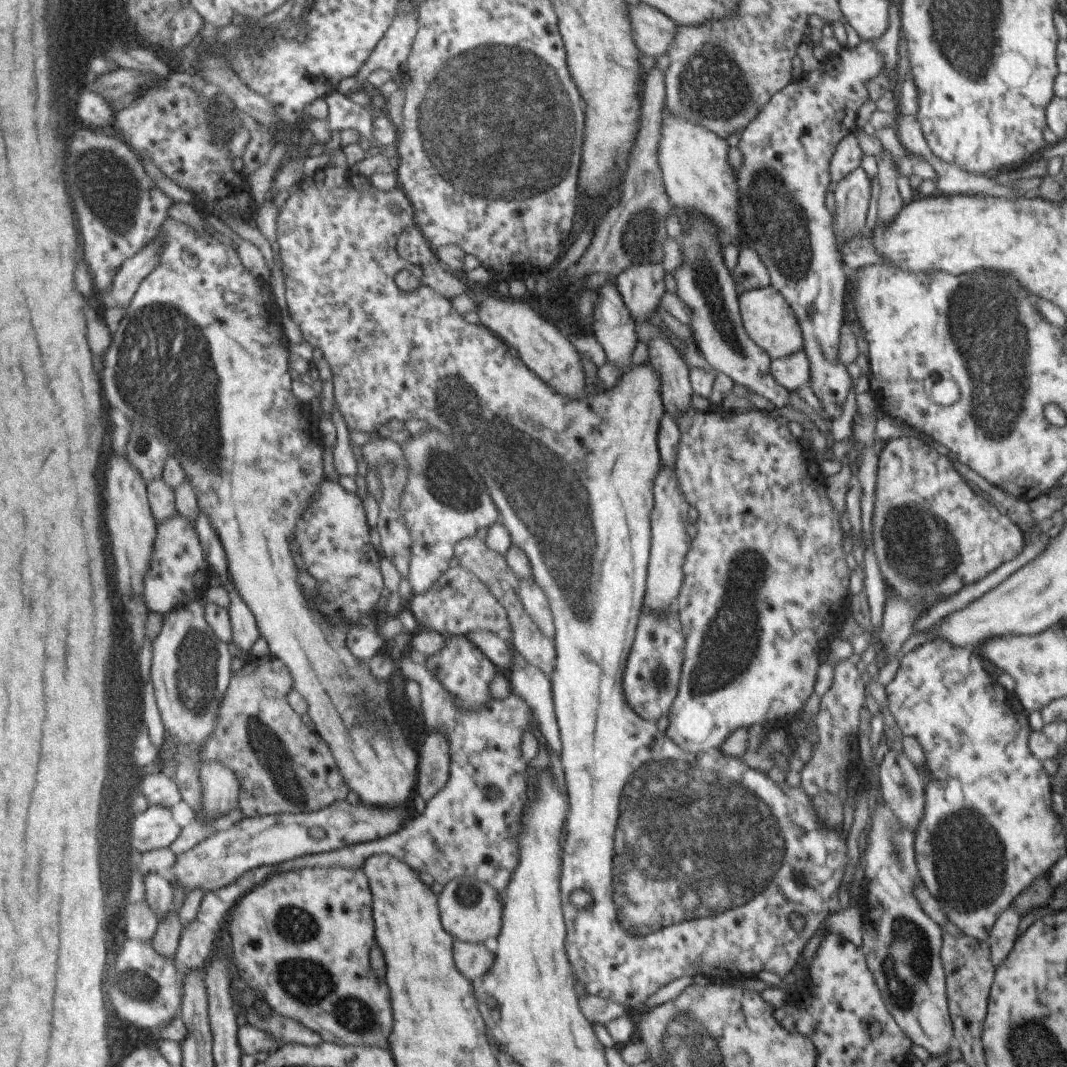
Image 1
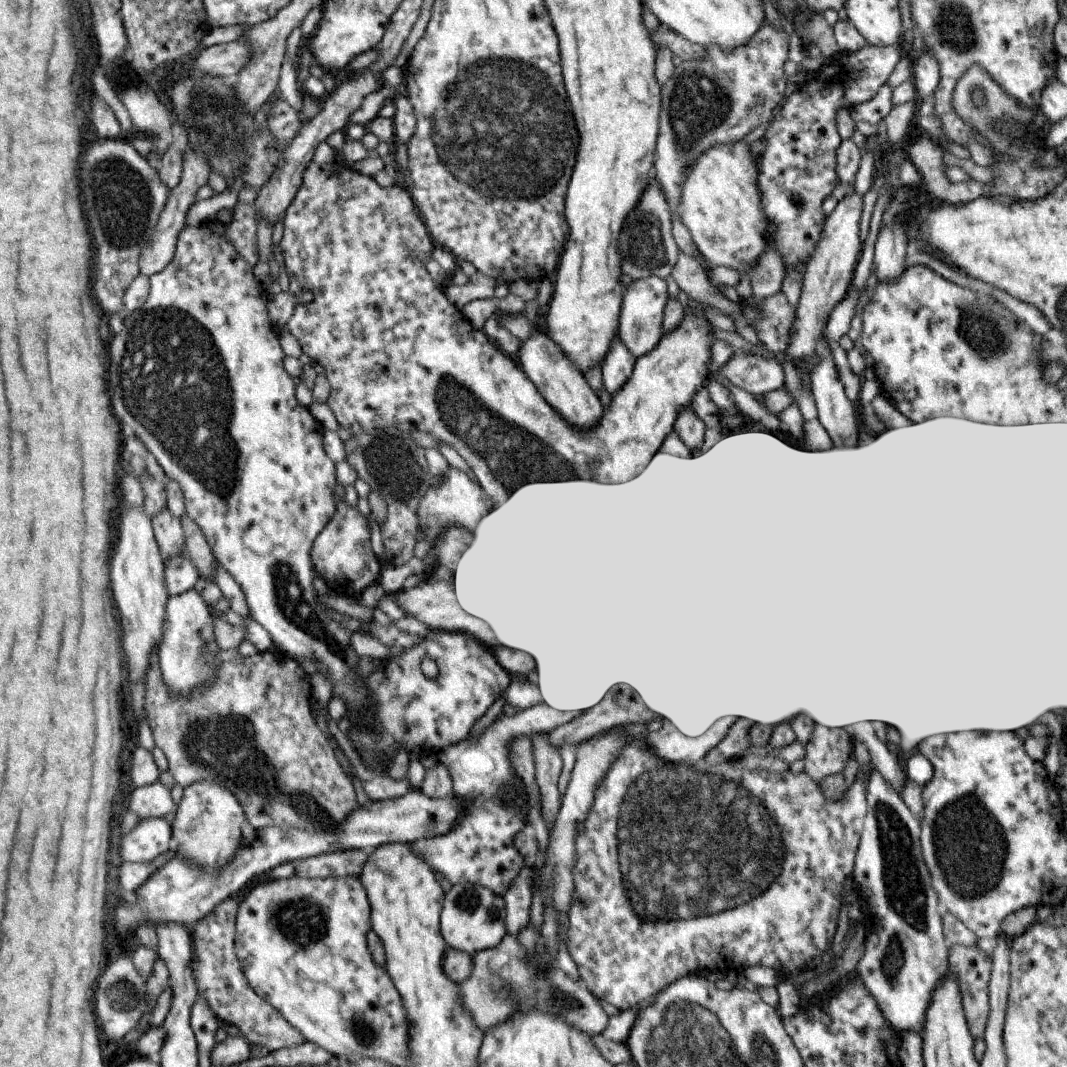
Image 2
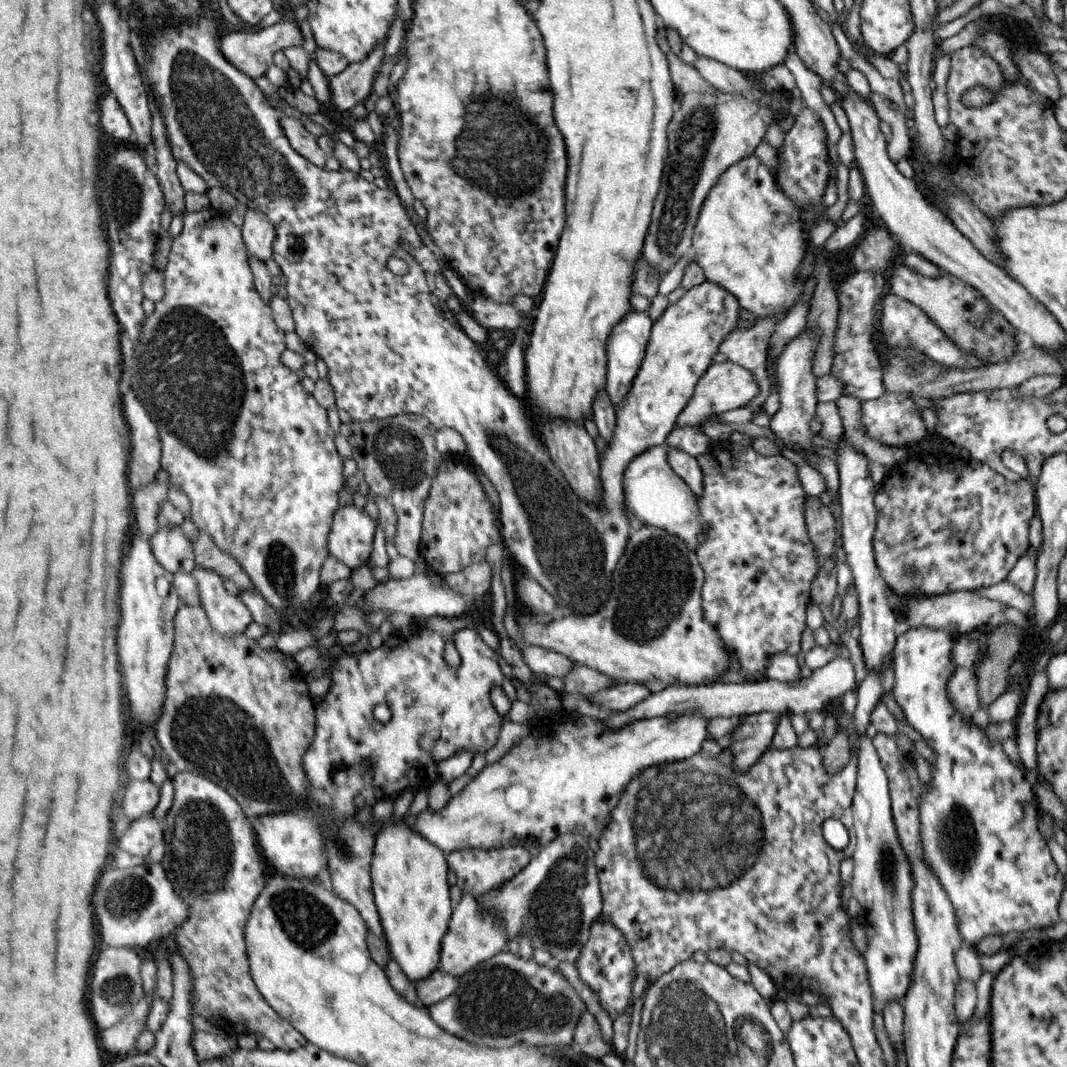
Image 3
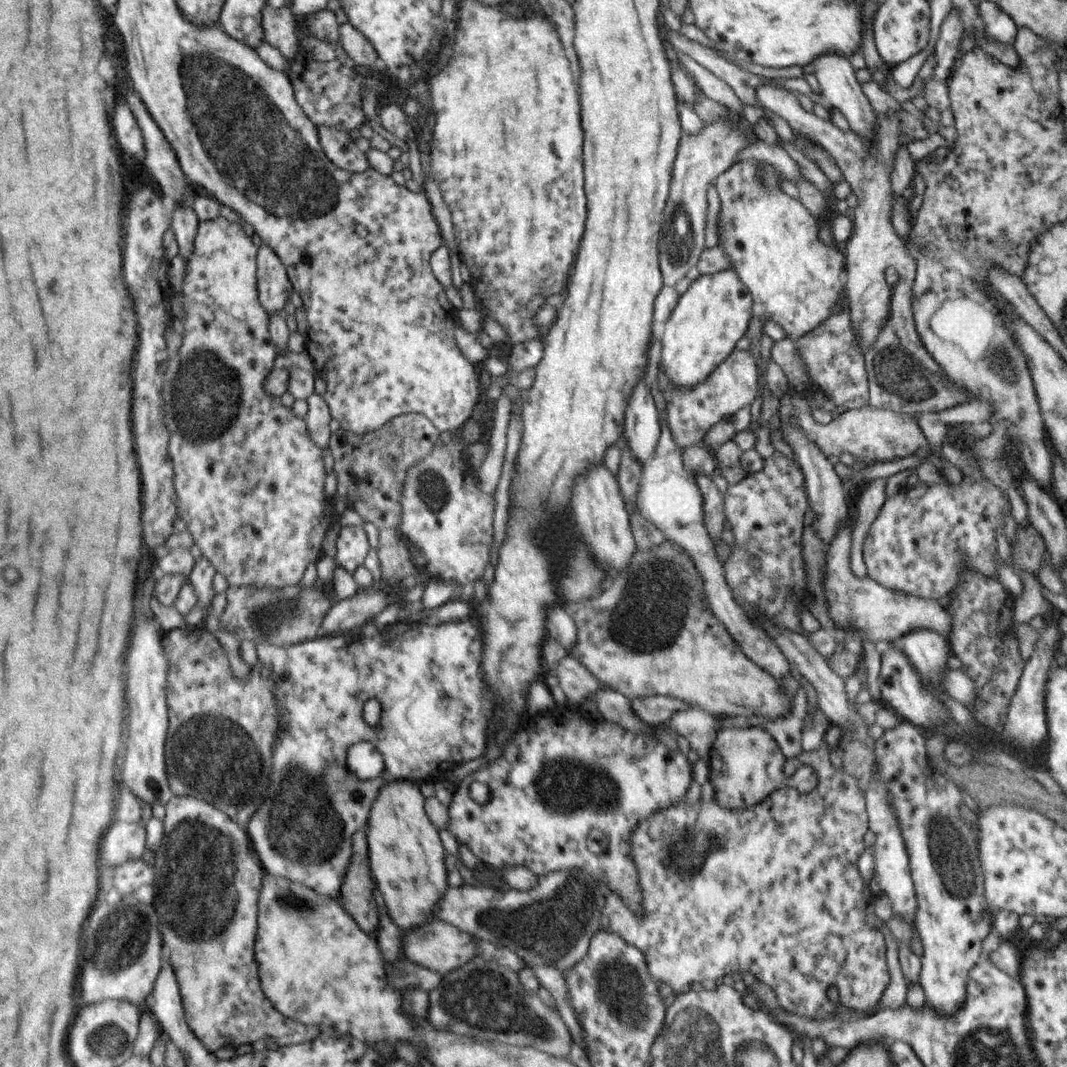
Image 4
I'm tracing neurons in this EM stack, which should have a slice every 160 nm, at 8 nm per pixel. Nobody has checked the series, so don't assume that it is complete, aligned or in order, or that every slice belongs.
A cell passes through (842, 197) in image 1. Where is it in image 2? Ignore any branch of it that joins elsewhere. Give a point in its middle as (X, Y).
(827, 276)

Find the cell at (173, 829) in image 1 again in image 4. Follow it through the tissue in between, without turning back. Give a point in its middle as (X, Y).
(131, 876)

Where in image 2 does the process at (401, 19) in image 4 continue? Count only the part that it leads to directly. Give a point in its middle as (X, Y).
(355, 13)

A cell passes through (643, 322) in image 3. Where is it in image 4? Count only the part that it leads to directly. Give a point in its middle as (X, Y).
(642, 428)

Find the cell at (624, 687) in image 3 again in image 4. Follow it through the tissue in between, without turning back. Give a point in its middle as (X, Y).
(655, 711)

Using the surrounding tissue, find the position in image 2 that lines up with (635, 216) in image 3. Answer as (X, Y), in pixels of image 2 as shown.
(640, 202)

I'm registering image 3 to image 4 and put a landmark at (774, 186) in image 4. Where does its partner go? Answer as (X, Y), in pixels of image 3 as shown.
(771, 193)

